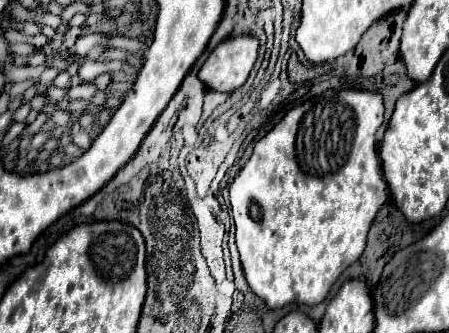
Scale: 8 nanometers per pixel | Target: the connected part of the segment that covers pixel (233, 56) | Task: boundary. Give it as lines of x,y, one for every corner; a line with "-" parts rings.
228,37
202,65
198,77
208,89
232,93
242,87
258,59
256,37

